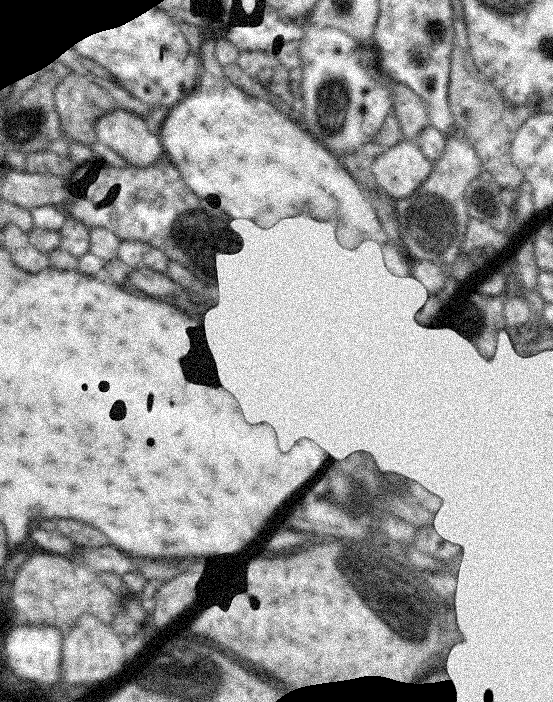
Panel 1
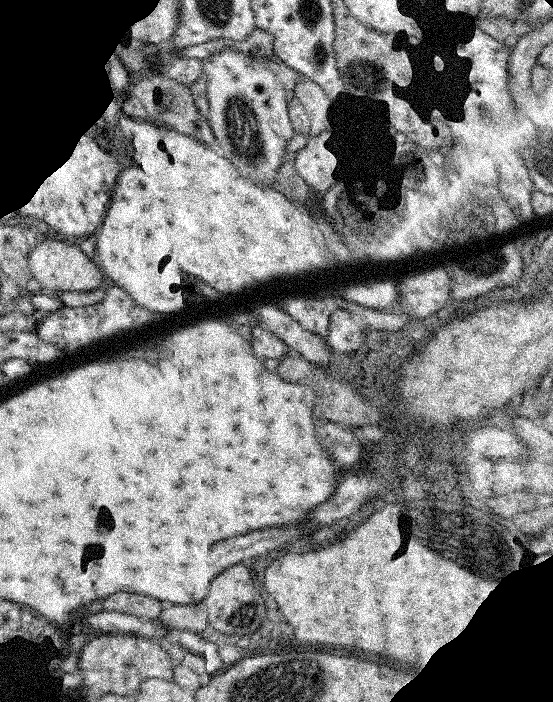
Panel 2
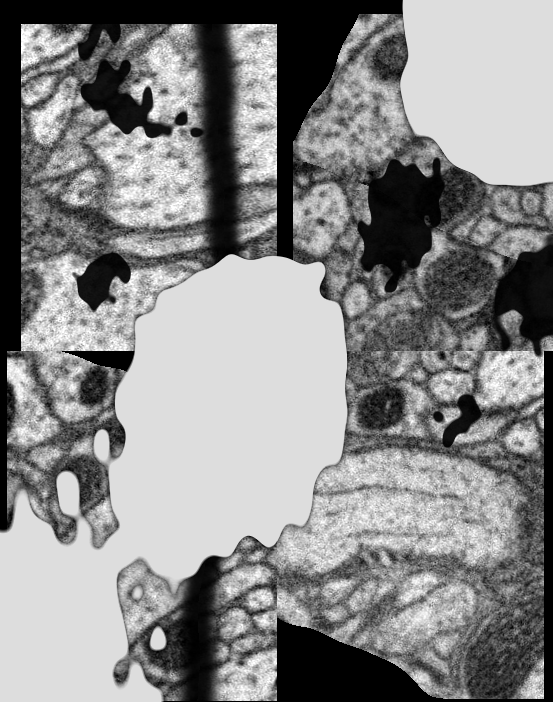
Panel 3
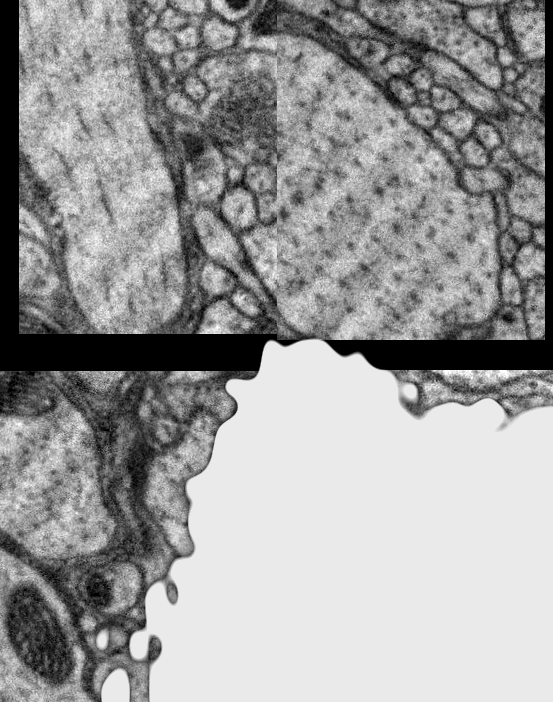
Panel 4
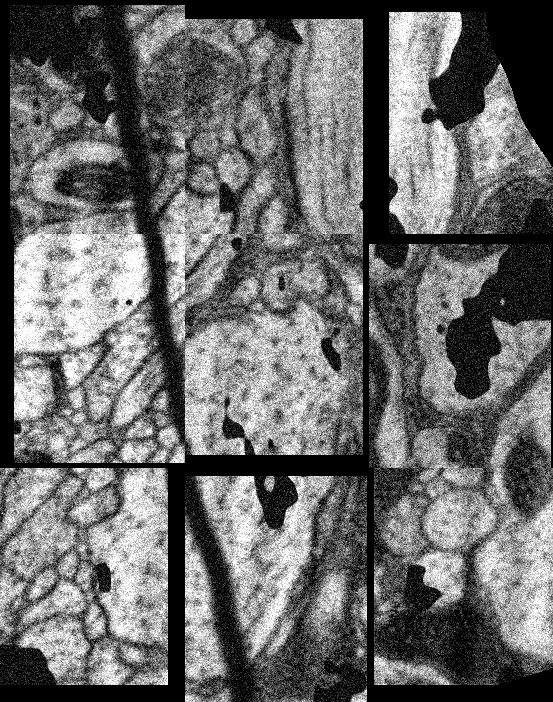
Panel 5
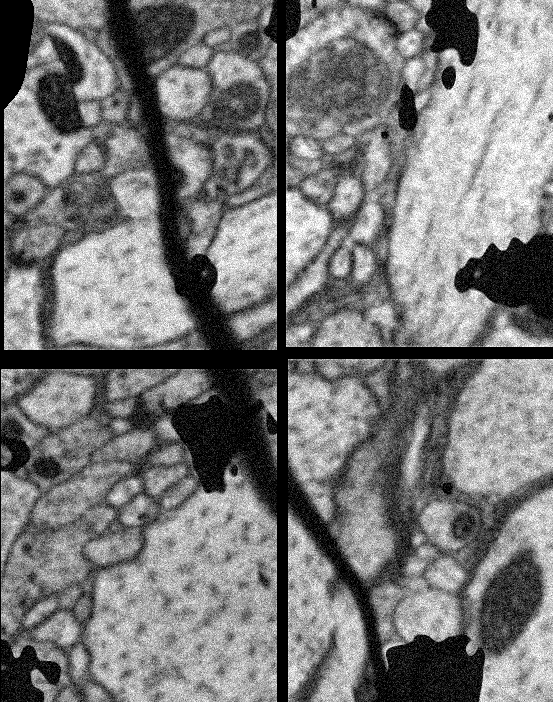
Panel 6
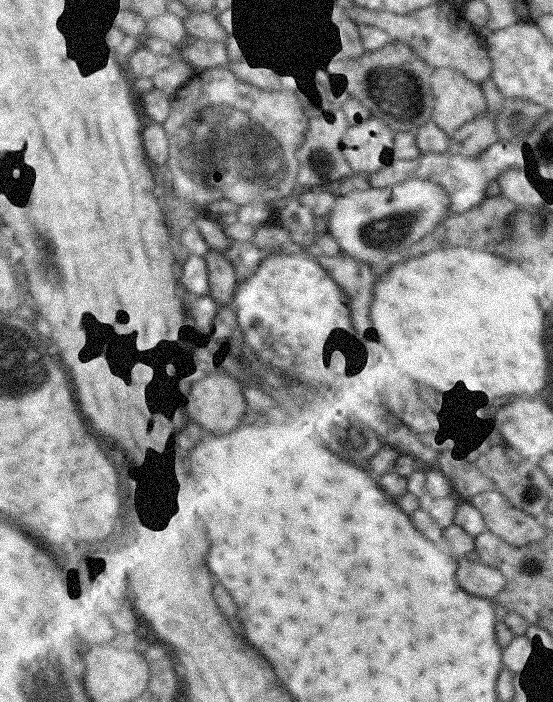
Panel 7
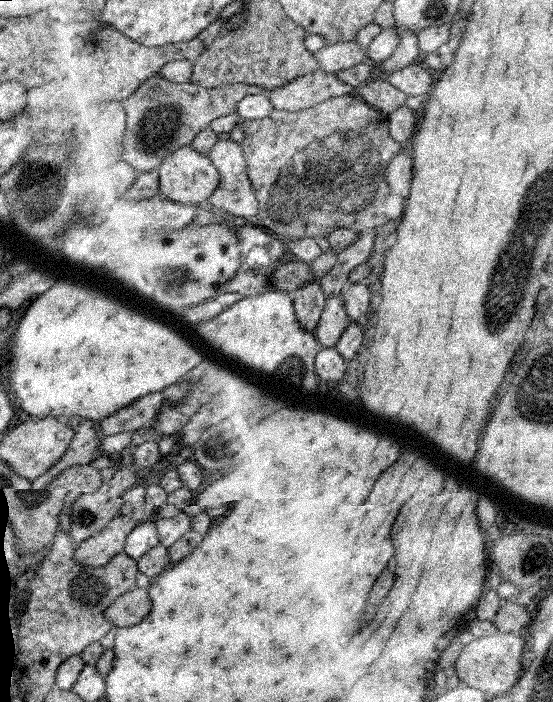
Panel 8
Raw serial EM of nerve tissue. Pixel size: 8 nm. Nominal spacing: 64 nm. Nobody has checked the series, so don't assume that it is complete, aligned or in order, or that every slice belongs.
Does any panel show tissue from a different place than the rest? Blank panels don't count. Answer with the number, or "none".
none

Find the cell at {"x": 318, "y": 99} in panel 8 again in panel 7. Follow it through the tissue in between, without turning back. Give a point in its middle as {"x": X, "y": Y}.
{"x": 253, "y": 73}

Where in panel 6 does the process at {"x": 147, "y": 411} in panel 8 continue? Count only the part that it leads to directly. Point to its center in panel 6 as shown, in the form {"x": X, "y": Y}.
{"x": 124, "y": 383}

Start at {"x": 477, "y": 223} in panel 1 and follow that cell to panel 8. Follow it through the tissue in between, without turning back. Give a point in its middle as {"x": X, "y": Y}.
{"x": 319, "y": 168}

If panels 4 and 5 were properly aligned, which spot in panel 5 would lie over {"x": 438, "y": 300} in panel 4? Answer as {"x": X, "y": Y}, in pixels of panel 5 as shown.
{"x": 196, "y": 626}

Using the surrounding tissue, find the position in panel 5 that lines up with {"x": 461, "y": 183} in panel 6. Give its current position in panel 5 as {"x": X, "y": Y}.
{"x": 350, "y": 144}

